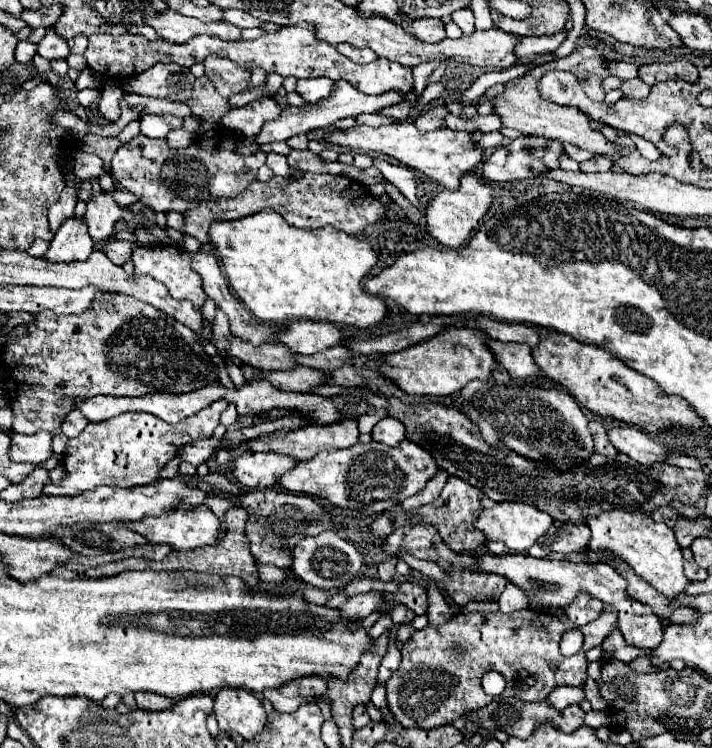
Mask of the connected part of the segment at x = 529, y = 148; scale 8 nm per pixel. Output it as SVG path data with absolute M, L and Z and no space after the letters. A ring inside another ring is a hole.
M519 136L511 140L507 146L499 146L493 154L483 162L483 180L489 182L509 182L509 180L523 180L533 178L545 170L559 166L559 156L563 154L561 142L553 142L547 138L533 138L533 136Z

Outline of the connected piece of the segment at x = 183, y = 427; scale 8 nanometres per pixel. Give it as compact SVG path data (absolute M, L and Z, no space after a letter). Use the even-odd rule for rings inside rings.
M215 402L201 410L201 414L189 416L181 424L163 422L157 416L149 416L145 412L129 412L105 422L89 422L85 430L69 440L67 452L63 456L65 476L61 482L47 481L42 493L53 496L77 496L89 492L97 486L117 486L117 488L133 488L143 484L155 484L159 480L161 468L171 462L179 448L191 444L195 440L211 438L215 426L219 424L221 412L227 408L227 402Z

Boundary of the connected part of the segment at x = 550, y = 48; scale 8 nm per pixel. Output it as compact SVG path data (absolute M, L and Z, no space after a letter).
M565 30L561 34L553 34L553 36L523 36L523 38L519 38L513 52L519 62L529 62L537 54L555 52L557 46L565 40L565 36L567 36Z

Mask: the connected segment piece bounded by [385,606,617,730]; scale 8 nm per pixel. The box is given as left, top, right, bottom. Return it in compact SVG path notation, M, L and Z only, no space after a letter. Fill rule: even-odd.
M605 606L605 610L601 612L601 616L597 620L581 626L581 632L585 636L583 648L575 656L569 656L569 658L561 656L559 640L557 640L557 638L561 638L561 634L567 628L569 628L569 620L565 616L557 618L557 616L549 616L549 612L533 610L533 608L517 610L517 612L511 612L511 614L471 612L471 614L453 616L443 626L431 626L429 624L423 630L417 630L401 648L401 656L403 656L401 666L391 674L391 678L385 684L389 710L393 712L395 720L405 728L431 730L431 728L437 728L437 726L451 724L453 720L457 720L465 712L483 708L489 702L493 702L493 698L487 696L481 688L481 676L489 670L497 670L507 680L507 686L505 686L501 696L505 696L505 698L515 696L515 698L521 698L525 702L541 702L557 686L565 686L565 684L567 686L581 686L587 680L585 652L595 648L595 646L601 646L601 642L617 628L617 610L613 610L613 606ZM549 662L557 662L555 672L549 668Z

